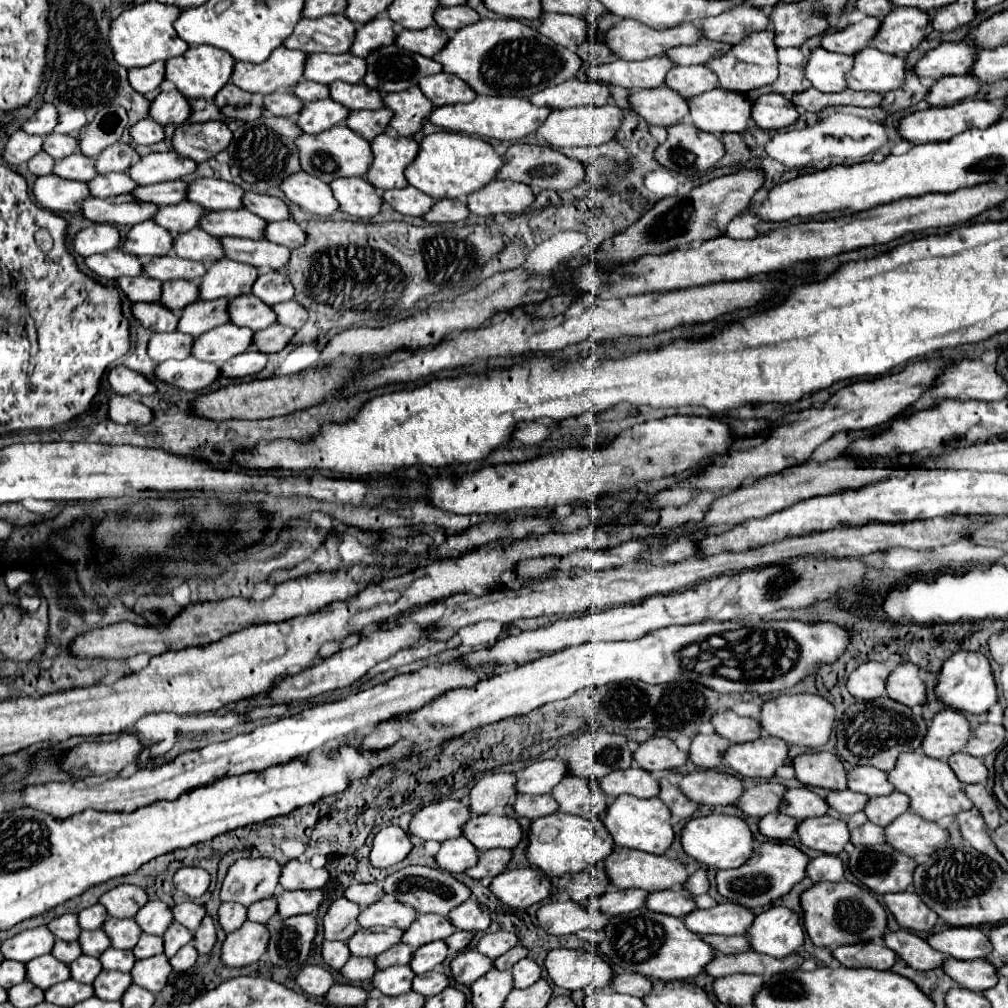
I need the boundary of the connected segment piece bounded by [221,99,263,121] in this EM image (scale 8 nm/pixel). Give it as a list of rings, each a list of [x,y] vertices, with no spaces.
[[[253,101],[253,103],[249,103],[249,105],[245,105],[245,107],[235,107],[235,105],[229,105],[229,107],[223,107],[221,109],[227,117],[233,117],[233,119],[243,119],[243,121],[253,121],[253,119],[257,119],[257,117],[261,117],[263,115],[263,105],[261,105],[261,101]]]

